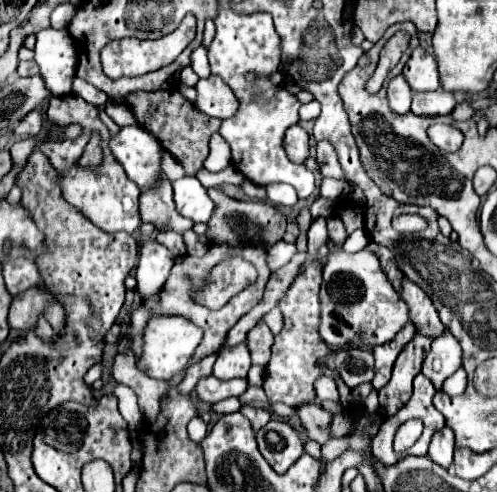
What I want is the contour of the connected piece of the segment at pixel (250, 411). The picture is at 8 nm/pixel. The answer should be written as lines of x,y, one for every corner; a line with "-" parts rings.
242,406
240,412
250,420
250,424
252,424
254,430
260,430
260,428
266,426
266,424
270,422
270,418
272,418
270,410
260,408
260,406
258,406
258,408
256,408
256,406

